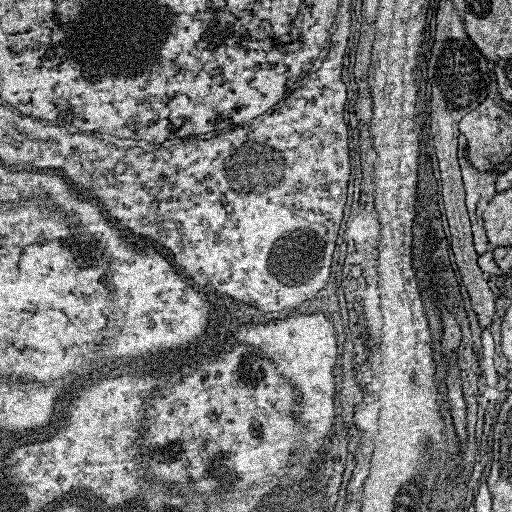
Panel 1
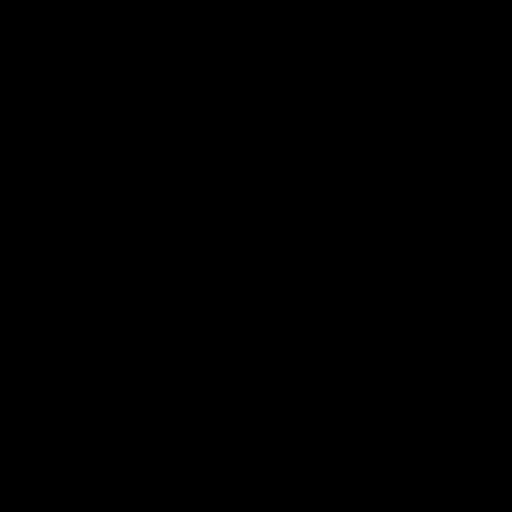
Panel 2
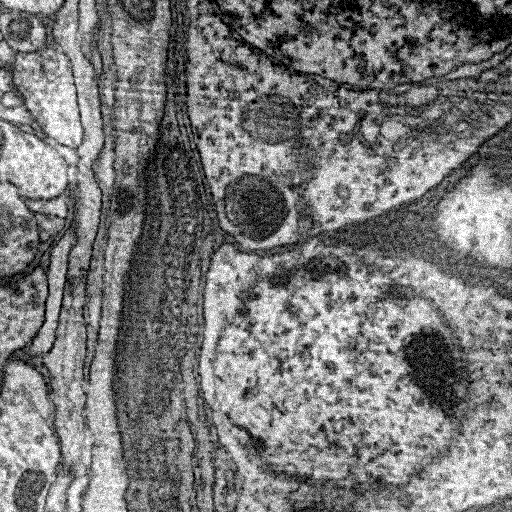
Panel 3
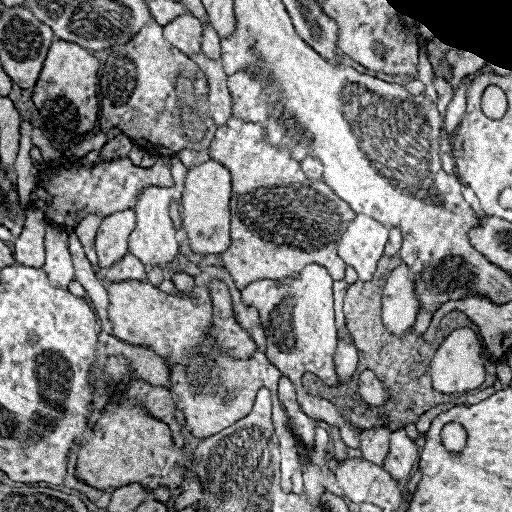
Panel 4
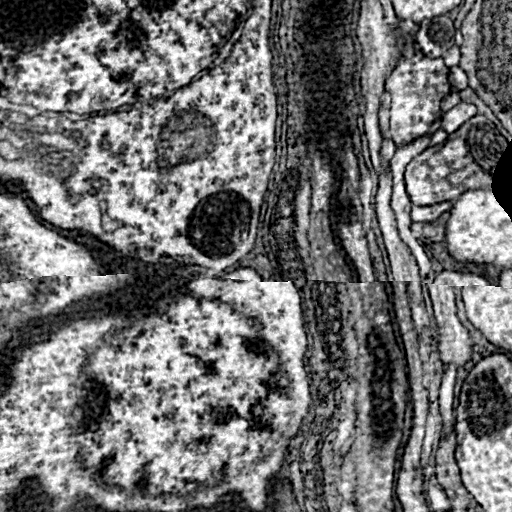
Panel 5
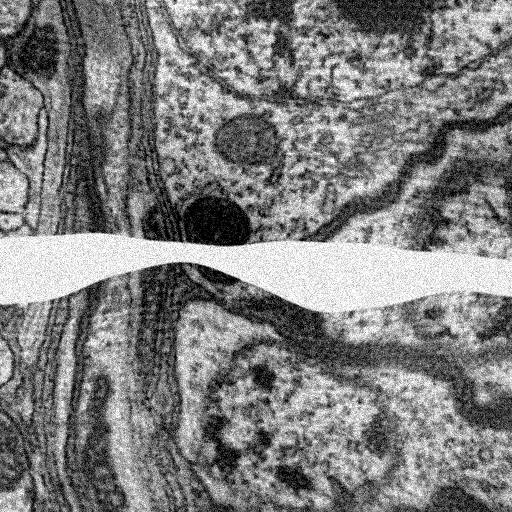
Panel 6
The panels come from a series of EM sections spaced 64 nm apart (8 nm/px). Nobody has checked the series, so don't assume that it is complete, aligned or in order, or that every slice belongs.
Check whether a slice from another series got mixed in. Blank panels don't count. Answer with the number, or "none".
4

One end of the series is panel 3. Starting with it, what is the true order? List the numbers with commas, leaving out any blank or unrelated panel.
3, 5, 6, 1

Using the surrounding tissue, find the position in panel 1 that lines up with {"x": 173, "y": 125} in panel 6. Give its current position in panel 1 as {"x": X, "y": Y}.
{"x": 331, "y": 146}

